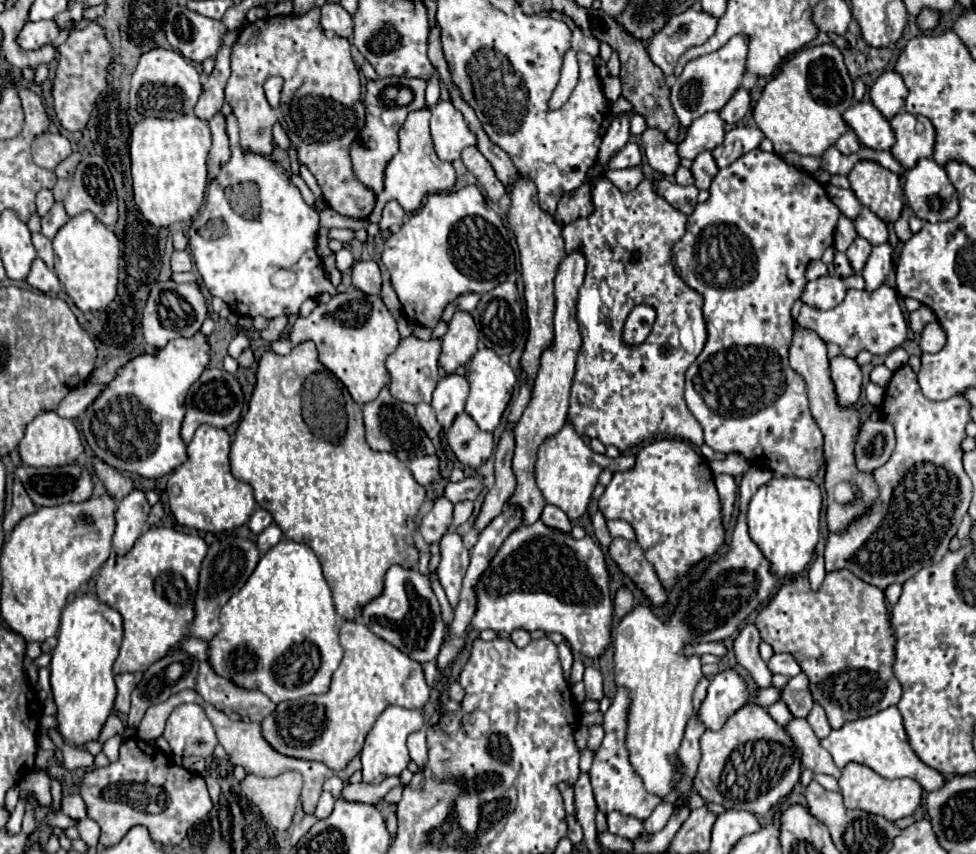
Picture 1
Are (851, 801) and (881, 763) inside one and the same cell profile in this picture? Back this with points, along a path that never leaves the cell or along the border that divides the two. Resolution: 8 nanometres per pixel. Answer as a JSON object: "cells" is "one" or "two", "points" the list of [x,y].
{"cells":"two","points":[[841,770],[848,763],[861,763],[886,779],[894,780],[904,777],[915,779],[920,784],[920,787],[922,787],[924,794]]}

